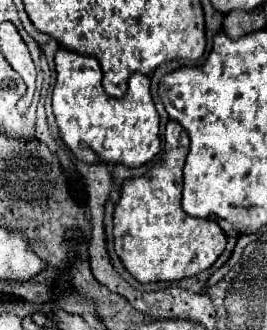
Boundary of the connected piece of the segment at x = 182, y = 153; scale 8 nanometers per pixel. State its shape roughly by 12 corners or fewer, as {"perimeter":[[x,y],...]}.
{"perimeter":[[189,136],[125,180],[115,252],[127,272],[173,282],[215,264],[219,224],[181,208]]}

